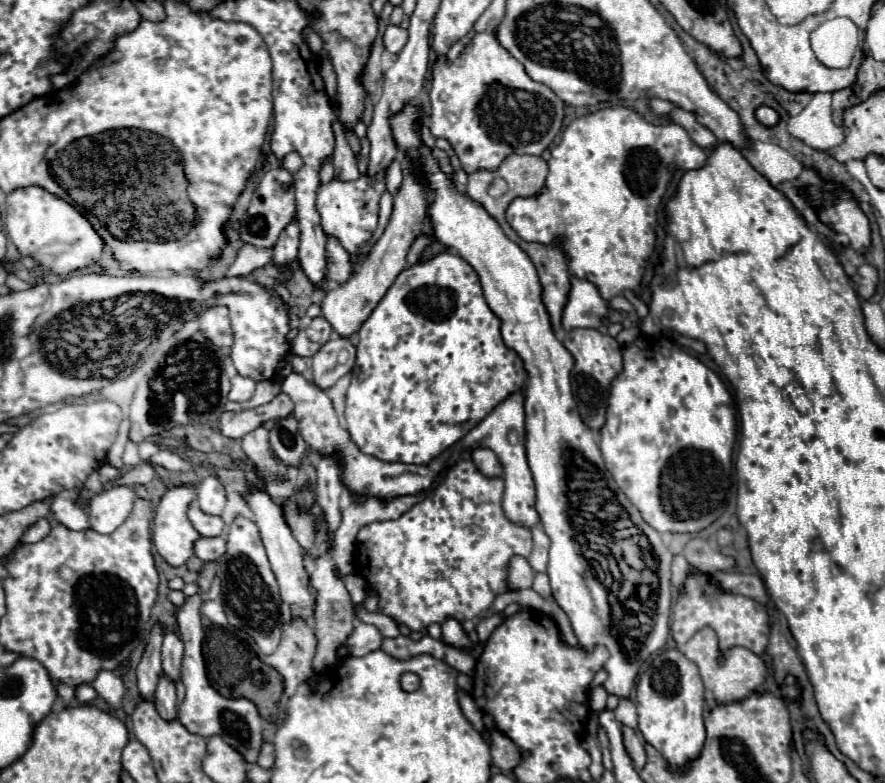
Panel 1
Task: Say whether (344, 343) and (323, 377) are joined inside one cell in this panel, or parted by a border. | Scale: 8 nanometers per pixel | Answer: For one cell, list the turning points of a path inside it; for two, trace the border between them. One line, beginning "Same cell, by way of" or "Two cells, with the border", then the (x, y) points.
Same cell, by way of (351, 351), (345, 368)

